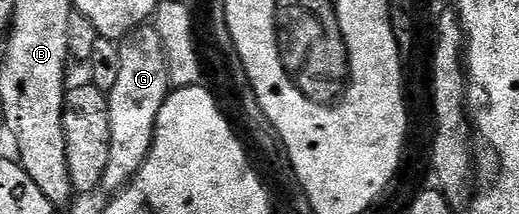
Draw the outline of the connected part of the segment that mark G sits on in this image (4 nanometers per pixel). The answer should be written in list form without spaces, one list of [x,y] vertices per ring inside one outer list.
[[[138,27],[119,41],[119,45],[122,63],[118,83],[106,93],[110,110],[110,162],[106,164],[102,188],[108,194],[127,188],[142,170],[154,142],[158,110],[162,110],[170,91],[166,50],[156,27]]]

